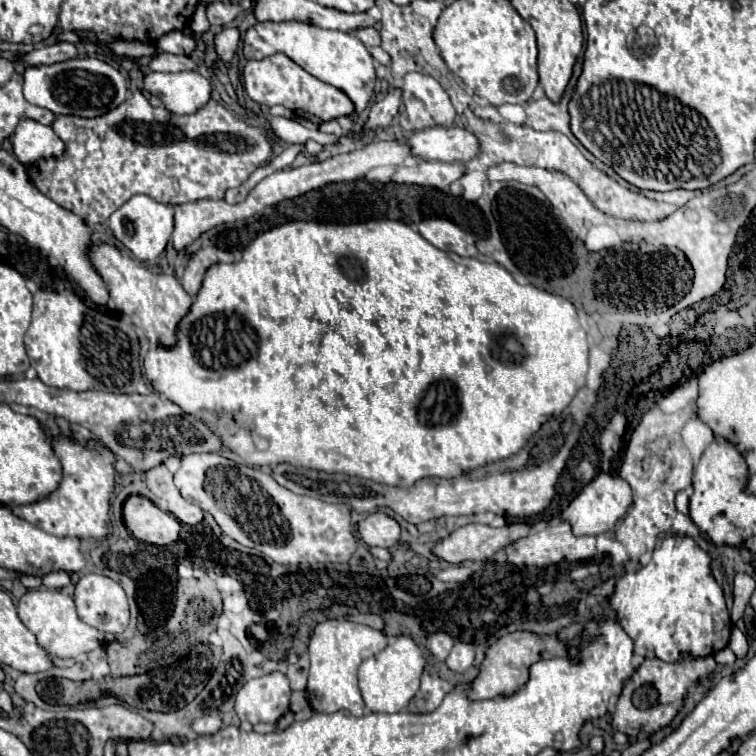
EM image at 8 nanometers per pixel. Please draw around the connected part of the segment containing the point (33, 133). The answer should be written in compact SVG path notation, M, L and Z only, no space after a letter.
M30 118L20 120L16 126L12 148L22 164L32 164L40 158L60 158L60 154L64 154L64 142L56 138L56 132Z

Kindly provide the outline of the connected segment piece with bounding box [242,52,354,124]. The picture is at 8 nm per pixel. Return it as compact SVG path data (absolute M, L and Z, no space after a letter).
M278 52L264 60L248 60L242 74L244 74L246 92L254 102L258 102L262 106L282 104L282 106L290 108L296 116L306 118L314 124L334 120L340 116L350 116L354 112L352 100L342 90L314 78L304 68L300 68L294 60L290 60L286 54Z

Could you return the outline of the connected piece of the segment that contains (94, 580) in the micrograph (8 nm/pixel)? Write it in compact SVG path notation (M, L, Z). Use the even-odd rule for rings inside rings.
M86 574L78 580L74 602L78 616L100 632L120 634L128 628L130 610L120 584L100 574Z

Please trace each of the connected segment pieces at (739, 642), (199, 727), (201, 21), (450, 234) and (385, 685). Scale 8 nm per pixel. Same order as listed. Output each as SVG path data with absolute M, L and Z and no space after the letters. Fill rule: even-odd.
M736 626L732 628L728 647L736 654L737 658L746 658L748 654L749 644L746 636Z
M202 716L192 724L192 730L196 734L216 734L222 728L220 716Z
M200 2L198 6L196 6L196 12L194 12L194 16L192 16L192 30L194 32L204 32L206 28L208 28L208 22L206 22L206 14L204 14L204 2Z
M428 218L418 224L418 232L436 248L458 256L478 256L474 236L446 218Z
M398 636L394 644L388 644L382 652L364 660L358 670L360 690L362 690L366 708L372 712L382 712L382 714L394 714L408 708L410 700L420 688L422 670L424 670L424 658L420 648L414 644L412 638Z

